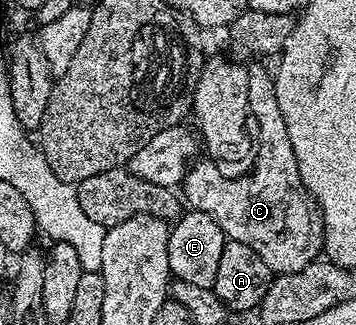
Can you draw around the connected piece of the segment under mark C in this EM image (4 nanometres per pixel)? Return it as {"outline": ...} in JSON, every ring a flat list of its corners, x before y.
{"outline":[[256,63,248,69,248,78,250,107,258,123,256,162,252,164,252,172,247,173,245,177,227,177,222,175,222,171,218,171,215,161,197,159,188,166,188,173,184,176,182,197,187,204,189,201,192,209,208,213,210,219,214,219,214,223,222,227,227,240,246,243,246,247,250,247,260,256,262,263,266,263,272,274,297,273,324,253,324,220,308,188,302,183,298,159,294,155,294,143,290,143,290,131,286,131,286,119,282,119,282,110,278,107,273,74,269,70,267,73,260,63]]}

